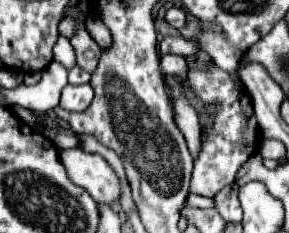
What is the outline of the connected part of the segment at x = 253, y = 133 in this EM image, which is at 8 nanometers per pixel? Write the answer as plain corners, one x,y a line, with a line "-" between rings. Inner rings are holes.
207,64
205,68
189,70
187,84
191,92
209,108
213,120
201,126
201,150
195,158
195,170
191,178
191,192
201,196
215,196
221,188
235,182
239,168
253,156
259,148
261,132
255,120
251,96
241,88
239,76
231,76
215,64

